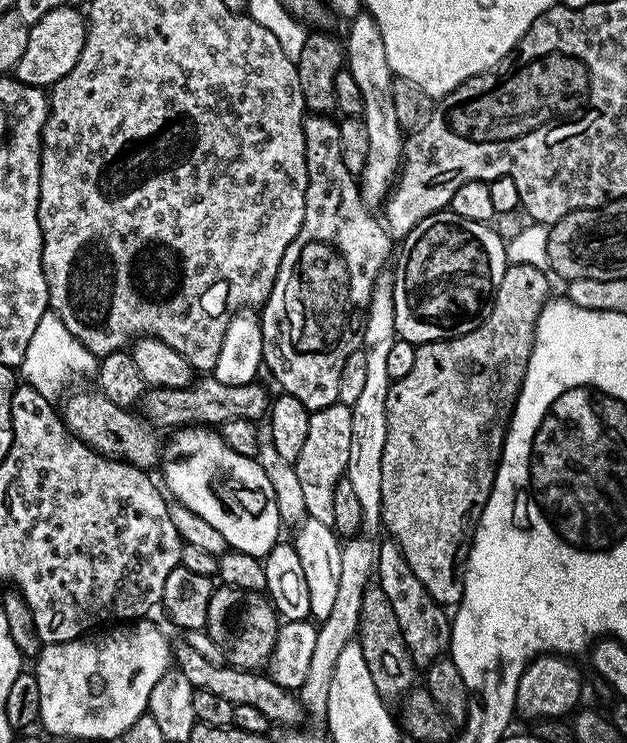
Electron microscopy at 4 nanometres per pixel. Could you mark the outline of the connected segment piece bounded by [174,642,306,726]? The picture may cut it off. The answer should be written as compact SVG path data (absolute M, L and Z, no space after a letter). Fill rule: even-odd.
M187 642L175 645L174 662L178 671L186 674L186 679L192 688L206 690L210 694L219 694L222 698L226 698L226 702L236 706L254 706L257 710L262 710L262 714L266 714L266 718L273 725L296 726L299 725L296 723L300 719L305 719L304 705L300 703L297 693L278 686L278 682L274 682L271 676L263 671L247 672L241 668L234 668L227 662L223 664L209 662L207 658L202 658L202 654L198 654L198 650L194 650L194 646L190 646Z

